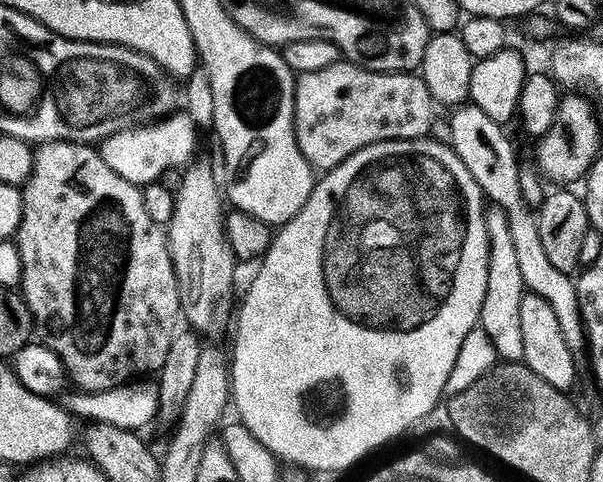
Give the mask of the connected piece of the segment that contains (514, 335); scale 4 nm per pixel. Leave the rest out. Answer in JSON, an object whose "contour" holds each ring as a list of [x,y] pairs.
{"contour":[[[491,204],[485,210],[487,237],[490,243],[490,263],[487,265],[486,296],[483,299],[479,324],[490,335],[497,356],[503,361],[521,362],[522,329],[519,326],[519,308],[526,292],[522,273],[519,270],[518,255],[510,235],[508,217],[504,209]]]}

